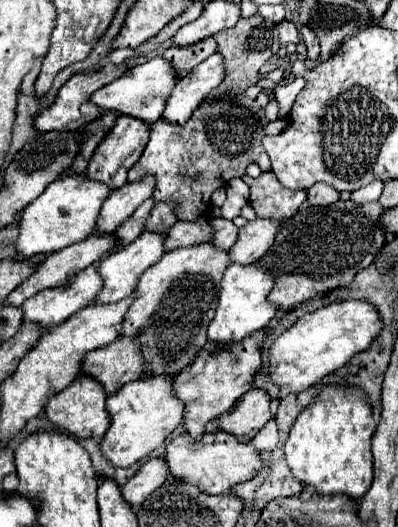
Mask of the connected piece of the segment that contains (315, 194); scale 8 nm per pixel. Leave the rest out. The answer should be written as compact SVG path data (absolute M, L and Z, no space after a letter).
M317 183L307 193L309 193L309 199L307 199L309 205L331 205L339 201L339 191L327 183Z

